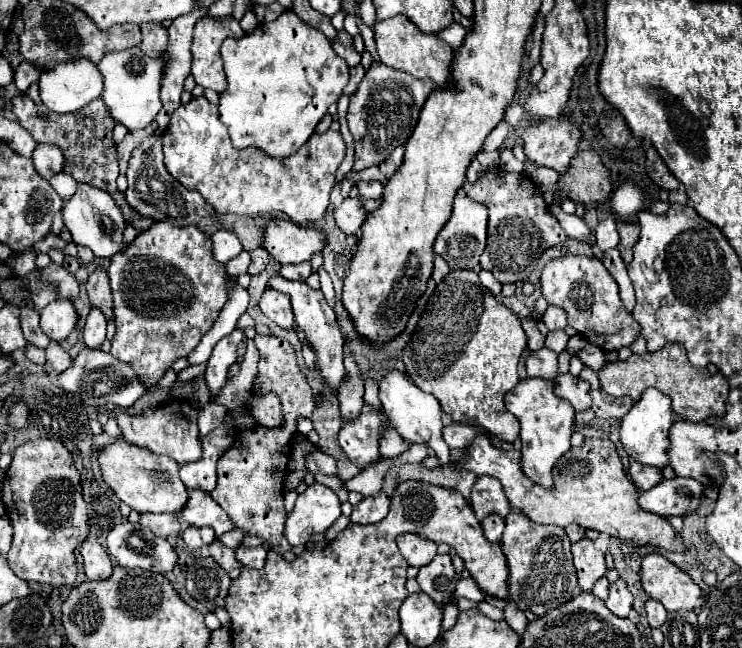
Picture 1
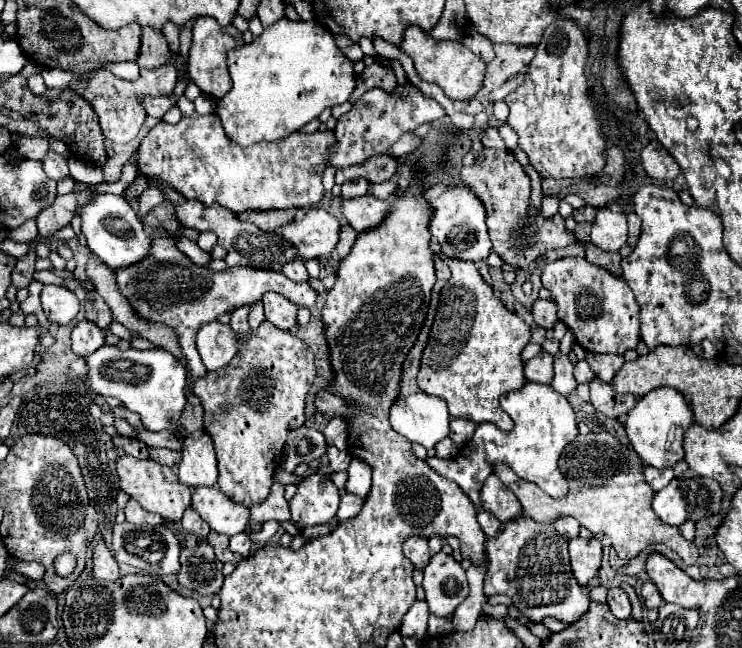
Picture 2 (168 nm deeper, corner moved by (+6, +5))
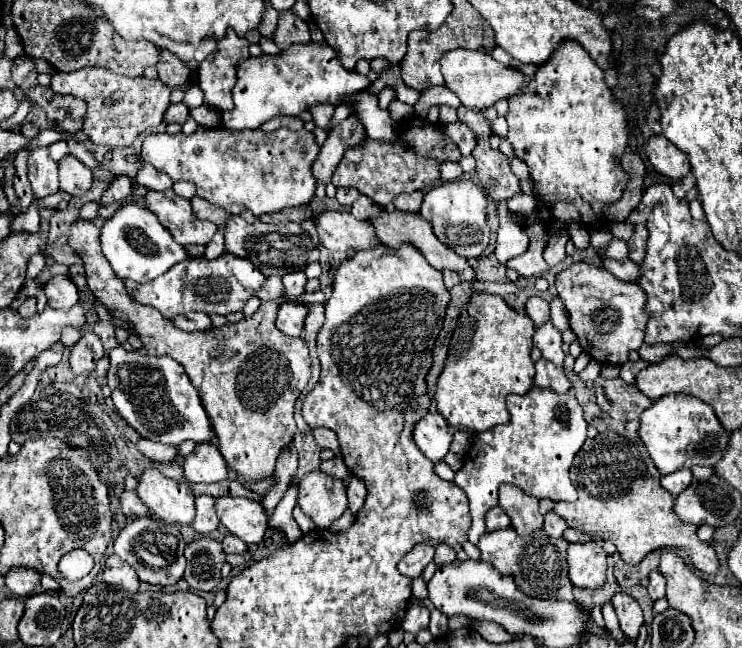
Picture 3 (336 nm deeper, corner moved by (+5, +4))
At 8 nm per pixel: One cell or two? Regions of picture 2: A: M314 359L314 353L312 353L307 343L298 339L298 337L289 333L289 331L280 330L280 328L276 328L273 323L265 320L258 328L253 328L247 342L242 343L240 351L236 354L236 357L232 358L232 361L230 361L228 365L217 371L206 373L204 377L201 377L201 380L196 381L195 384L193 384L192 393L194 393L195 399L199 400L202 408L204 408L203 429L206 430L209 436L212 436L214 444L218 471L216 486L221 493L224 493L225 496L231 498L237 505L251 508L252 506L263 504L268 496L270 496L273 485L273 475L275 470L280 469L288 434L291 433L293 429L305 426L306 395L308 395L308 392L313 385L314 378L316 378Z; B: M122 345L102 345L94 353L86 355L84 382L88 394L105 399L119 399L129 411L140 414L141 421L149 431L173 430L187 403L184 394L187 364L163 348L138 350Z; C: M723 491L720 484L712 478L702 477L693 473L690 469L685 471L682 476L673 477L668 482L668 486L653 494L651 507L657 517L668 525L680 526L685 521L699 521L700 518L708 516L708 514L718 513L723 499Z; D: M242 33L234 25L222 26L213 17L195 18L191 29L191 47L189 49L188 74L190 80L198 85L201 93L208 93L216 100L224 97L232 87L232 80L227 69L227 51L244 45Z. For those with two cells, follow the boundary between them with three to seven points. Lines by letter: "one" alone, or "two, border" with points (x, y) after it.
A: one
B: one
C: one
D: one

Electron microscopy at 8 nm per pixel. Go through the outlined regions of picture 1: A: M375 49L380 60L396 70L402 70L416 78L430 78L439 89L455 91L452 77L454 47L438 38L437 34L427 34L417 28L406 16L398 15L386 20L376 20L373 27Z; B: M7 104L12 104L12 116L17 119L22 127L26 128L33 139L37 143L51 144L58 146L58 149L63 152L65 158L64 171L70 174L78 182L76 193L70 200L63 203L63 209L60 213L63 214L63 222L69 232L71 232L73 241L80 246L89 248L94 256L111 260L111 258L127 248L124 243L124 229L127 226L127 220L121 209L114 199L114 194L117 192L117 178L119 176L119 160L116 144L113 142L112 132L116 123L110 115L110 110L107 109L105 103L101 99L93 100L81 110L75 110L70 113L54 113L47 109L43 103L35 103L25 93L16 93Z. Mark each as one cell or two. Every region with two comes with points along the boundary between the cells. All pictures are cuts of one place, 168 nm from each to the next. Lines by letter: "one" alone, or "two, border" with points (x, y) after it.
A: one
B: two, border (78, 183), (90, 183), (113, 195)

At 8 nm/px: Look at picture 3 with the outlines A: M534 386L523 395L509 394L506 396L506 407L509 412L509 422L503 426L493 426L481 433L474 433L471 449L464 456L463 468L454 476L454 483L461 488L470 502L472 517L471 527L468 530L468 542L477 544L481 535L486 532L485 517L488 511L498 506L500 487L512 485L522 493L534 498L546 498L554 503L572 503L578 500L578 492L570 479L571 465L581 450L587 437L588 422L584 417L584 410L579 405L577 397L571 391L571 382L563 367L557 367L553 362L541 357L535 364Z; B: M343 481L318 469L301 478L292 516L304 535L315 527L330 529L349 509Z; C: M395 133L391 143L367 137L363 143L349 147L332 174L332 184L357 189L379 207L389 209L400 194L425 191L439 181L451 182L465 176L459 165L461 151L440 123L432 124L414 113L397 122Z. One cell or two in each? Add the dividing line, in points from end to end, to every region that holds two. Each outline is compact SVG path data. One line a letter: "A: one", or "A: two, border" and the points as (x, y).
A: two, border (534, 386), (547, 387), (559, 394), (570, 390)
B: two, border (297, 504), (307, 515), (316, 526)
C: two, border (458, 163), (456, 161), (445, 161), (438, 168), (440, 173), (439, 180)

